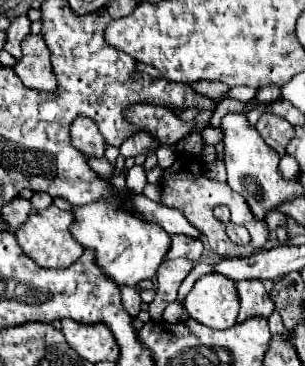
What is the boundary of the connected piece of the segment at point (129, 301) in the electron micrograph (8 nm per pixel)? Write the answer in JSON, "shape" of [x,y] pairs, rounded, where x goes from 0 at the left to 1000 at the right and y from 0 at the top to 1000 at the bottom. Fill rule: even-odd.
{"shape":[[[397,784],[397,806],[403,806],[403,839],[410,850],[443,872],[462,850],[462,811],[456,811],[456,795],[443,784]]]}

